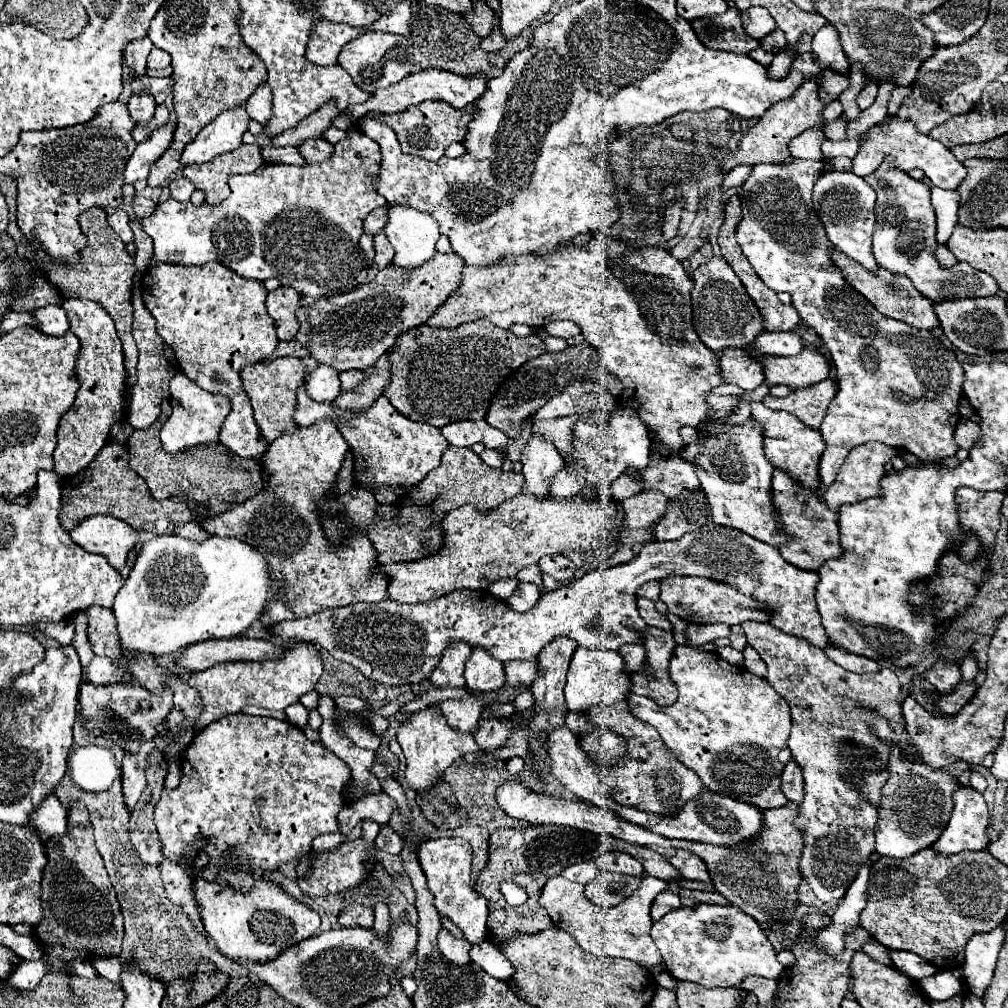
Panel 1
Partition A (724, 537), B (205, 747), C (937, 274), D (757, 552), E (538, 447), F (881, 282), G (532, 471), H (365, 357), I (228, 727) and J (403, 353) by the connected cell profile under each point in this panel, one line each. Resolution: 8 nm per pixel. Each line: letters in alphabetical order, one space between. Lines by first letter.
A D
B I
C
E G
F
H
J

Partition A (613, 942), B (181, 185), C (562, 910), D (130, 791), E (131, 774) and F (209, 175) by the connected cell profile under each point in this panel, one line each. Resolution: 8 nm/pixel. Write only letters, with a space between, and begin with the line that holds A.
A C
B
D E
F

